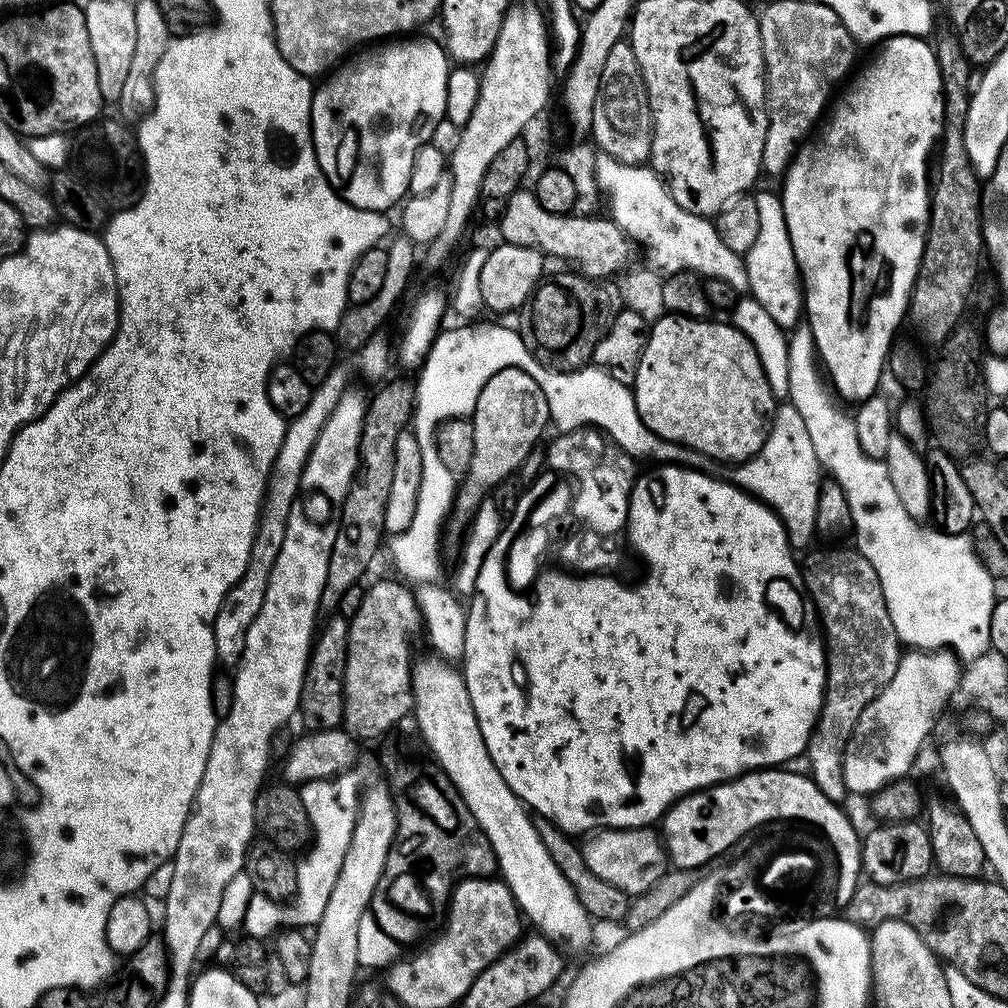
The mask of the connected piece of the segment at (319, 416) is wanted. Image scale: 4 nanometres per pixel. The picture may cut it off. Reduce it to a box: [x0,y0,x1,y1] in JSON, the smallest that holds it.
[212,370,349,670]

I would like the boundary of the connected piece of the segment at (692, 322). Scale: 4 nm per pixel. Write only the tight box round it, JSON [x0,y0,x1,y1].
[634,314,778,461]

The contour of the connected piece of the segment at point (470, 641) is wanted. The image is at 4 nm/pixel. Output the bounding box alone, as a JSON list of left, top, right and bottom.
[462,464,827,834]

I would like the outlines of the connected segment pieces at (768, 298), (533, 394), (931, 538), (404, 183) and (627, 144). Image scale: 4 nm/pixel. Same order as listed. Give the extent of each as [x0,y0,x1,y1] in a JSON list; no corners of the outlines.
[[744,190,803,330],[454,369,550,521],[787,353,997,662],[312,38,450,213],[591,39,652,165]]

